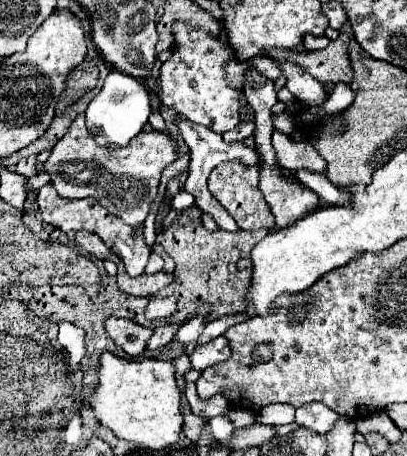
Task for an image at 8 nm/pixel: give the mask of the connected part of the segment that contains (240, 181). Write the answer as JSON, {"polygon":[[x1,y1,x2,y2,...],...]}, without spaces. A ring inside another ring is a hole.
{"polygon":[[223,162,217,166,209,176,209,190,219,200,219,204,233,216,241,230,259,230,259,228,273,228,275,216,269,210,261,190,259,190,259,170,243,166,239,162]]}

